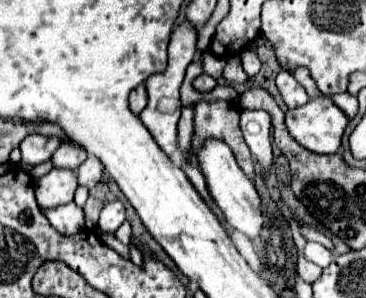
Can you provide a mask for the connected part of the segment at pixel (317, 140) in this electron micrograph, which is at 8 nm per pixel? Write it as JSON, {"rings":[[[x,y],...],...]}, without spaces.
{"rings":[[[329,97],[309,99],[303,107],[285,113],[289,135],[313,153],[335,153],[347,123],[345,113]]]}

